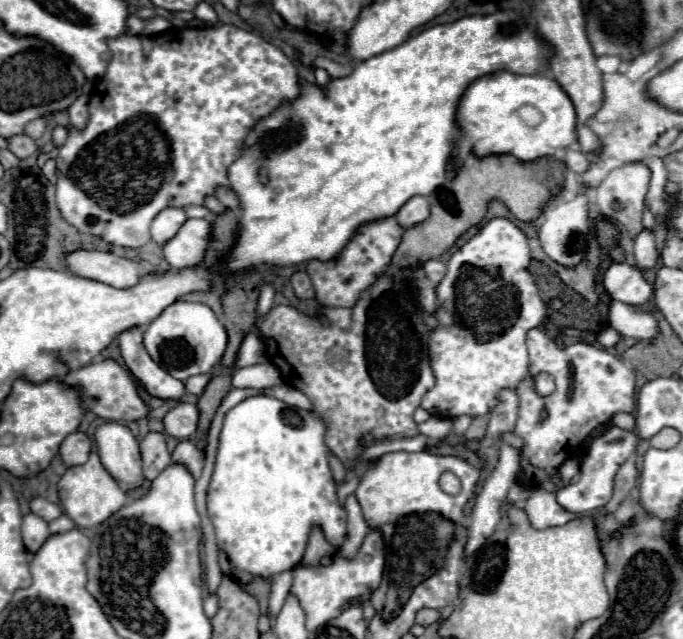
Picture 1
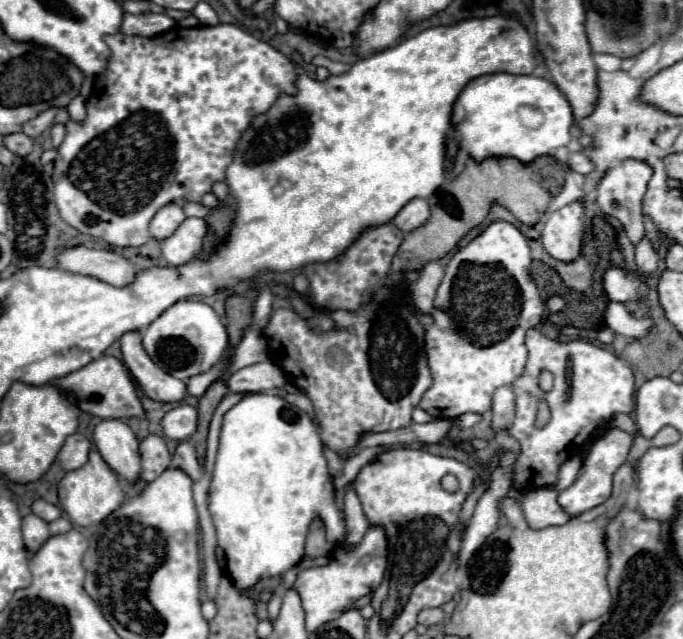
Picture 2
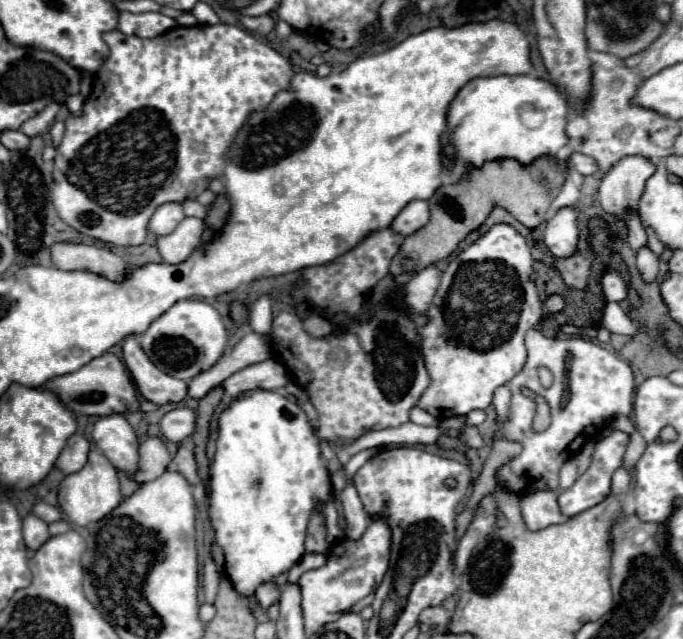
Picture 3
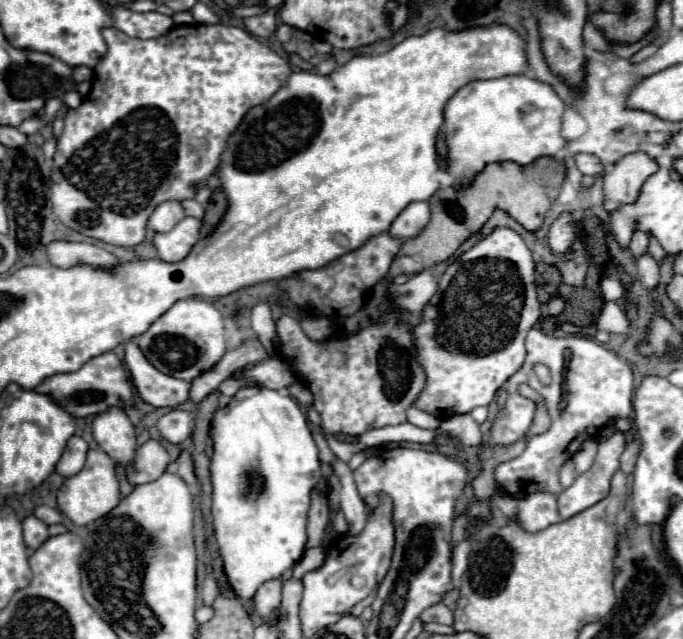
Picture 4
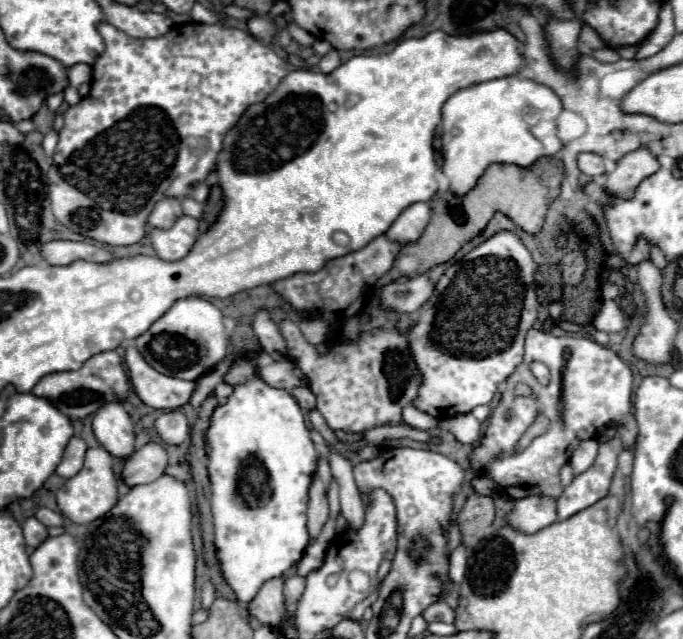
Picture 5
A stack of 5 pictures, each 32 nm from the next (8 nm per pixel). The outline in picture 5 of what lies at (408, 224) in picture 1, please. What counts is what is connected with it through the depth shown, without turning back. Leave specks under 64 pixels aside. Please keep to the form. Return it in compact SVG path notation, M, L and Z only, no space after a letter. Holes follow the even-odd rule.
M416 202L408 206L396 220L394 224L386 230L388 240L404 246L410 242L416 242L422 236L422 230L426 228L430 220L430 206L428 202Z

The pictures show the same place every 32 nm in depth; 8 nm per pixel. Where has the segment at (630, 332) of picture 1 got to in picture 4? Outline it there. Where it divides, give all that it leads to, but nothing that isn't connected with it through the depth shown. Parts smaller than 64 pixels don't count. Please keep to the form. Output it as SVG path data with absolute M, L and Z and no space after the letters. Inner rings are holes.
M606 302L604 304L604 308L602 308L602 312L596 320L596 328L604 330L604 332L616 332L616 334L628 334L630 332L628 318L616 302Z

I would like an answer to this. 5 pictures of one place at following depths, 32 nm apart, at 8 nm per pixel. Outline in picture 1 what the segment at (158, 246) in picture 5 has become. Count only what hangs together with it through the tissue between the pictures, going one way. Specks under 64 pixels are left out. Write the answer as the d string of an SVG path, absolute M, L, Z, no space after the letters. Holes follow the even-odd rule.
M188 218L180 226L176 236L162 246L166 262L178 270L200 264L204 258L206 244L208 244L208 232L210 232L208 220Z

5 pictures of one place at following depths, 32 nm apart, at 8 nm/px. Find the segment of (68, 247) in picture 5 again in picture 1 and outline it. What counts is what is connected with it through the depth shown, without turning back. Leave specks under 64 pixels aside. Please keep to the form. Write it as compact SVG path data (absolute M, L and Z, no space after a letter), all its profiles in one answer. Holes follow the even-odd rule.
M76 250L64 256L64 266L84 278L92 278L114 288L130 288L140 280L138 264L112 252Z

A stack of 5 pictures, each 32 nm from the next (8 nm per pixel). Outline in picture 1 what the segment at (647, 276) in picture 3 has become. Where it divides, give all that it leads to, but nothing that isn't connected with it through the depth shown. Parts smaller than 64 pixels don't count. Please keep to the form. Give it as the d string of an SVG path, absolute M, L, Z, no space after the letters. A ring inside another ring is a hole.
M642 230L636 236L634 256L636 256L636 264L638 264L640 270L656 268L656 262L658 262L660 254L658 254L658 248L656 248L656 242L654 242L654 234L650 230Z

